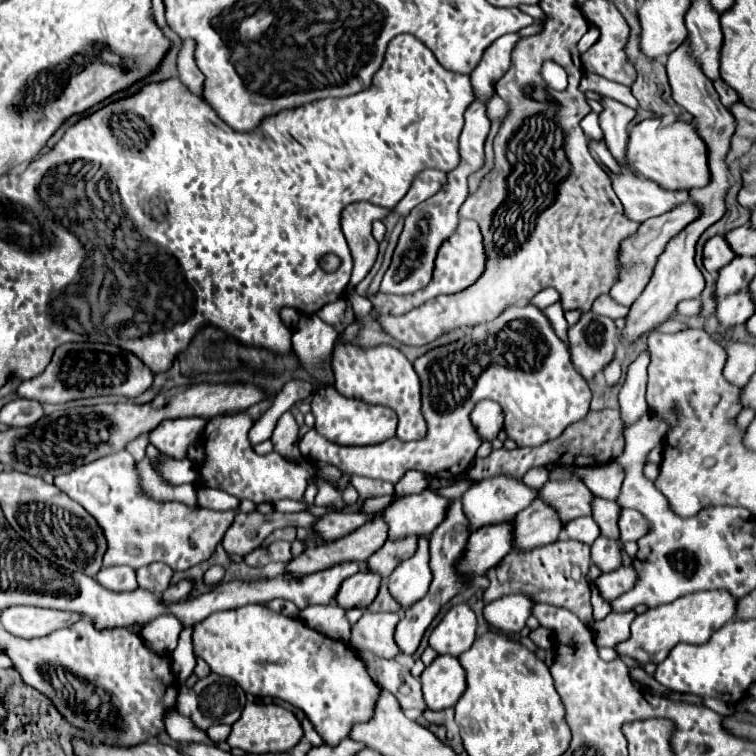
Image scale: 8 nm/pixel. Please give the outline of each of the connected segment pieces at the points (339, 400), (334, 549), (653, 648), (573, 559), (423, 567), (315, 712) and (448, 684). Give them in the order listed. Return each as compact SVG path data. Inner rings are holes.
M321 386L311 400L311 412L315 416L315 430L327 440L341 446L369 446L379 444L395 436L397 414L387 406L373 406L363 400L353 400L341 396L331 386Z
M375 516L373 522L365 524L361 530L353 532L351 536L343 536L339 540L333 540L333 542L325 542L321 546L309 546L305 548L299 556L295 556L293 560L289 560L285 564L285 572L291 574L293 578L303 578L303 576L309 576L313 572L319 572L319 570L325 570L325 568L331 568L333 564L337 562L347 562L347 560L355 560L355 562L365 562L377 548L383 546L383 542L387 540L387 528L385 528L385 522L381 520L381 516Z
M707 590L685 594L669 604L649 608L645 614L639 614L631 624L631 636L625 642L619 642L615 650L619 656L633 658L641 666L645 662L659 664L667 658L669 650L679 642L693 644L695 640L695 644L705 644L715 630L719 630L733 618L733 612L735 612L735 600L729 598L727 592Z
M557 540L553 544L541 546L533 552L525 552L525 554L509 554L497 564L493 566L487 576L491 580L489 588L483 594L485 604L501 598L503 594L527 594L531 596L535 602L543 602L543 604L551 604L551 606L559 606L559 608L567 608L569 612L573 612L575 616L579 616L579 620L587 626L593 624L593 616L591 616L591 588L587 584L587 572L591 566L591 556L589 556L589 544L583 544L579 540Z
M421 536L415 554L401 562L389 576L389 590L405 610L429 592L431 580L433 574L429 568L429 540L427 536Z
M247 604L235 610L215 612L209 618L201 620L199 624L195 624L193 630L193 646L195 654L201 656L211 666L211 672L235 680L237 684L241 684L245 692L251 692L255 696L281 698L293 704L295 708L301 708L315 726L317 734L329 746L335 746L341 740L349 738L349 732L353 730L355 724L369 722L373 718L381 694L381 688L369 676L365 662L347 642L319 634L309 626L305 626L299 618L277 614L259 604Z
M437 656L421 674L423 696L431 710L445 710L457 704L465 690L465 670L455 656Z

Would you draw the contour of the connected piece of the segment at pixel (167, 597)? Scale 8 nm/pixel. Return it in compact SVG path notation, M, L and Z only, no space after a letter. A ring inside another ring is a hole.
M181 580L179 584L169 586L169 588L161 594L161 600L163 600L165 604L173 604L173 602L185 600L185 598L187 598L187 594L191 592L191 588L193 588L193 584L191 584L189 580Z

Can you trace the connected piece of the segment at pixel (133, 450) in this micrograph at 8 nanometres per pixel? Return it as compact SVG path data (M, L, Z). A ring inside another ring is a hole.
M139 436L127 444L127 451L133 456L136 462L141 461L146 455L146 448L149 442L145 436Z

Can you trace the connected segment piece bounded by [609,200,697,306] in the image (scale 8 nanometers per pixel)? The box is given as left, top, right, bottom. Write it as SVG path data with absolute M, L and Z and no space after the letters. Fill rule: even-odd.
M689 200L681 206L677 206L675 210L667 212L667 214L661 214L661 216L655 216L655 218L649 218L641 224L641 228L631 236L627 238L623 244L621 244L621 254L619 254L619 260L623 262L623 272L619 276L619 280L613 284L609 296L617 302L617 304L623 304L623 306L631 306L637 296L643 292L645 284L649 282L649 276L653 272L653 266L659 258L659 254L663 252L665 244L669 242L671 236L675 236L681 228L685 228L685 224L693 222L693 218L697 218L697 206Z

